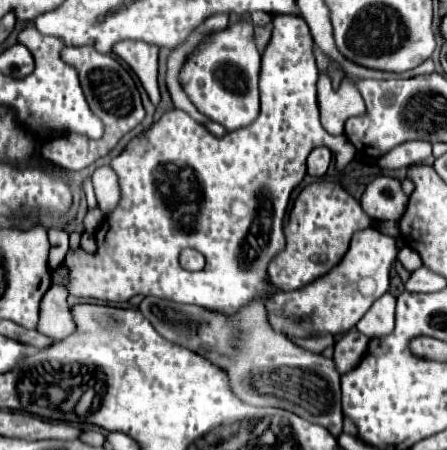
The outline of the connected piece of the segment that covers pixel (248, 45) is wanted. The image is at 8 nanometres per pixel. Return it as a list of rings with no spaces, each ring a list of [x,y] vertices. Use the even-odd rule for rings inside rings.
[[[236,22],[228,28],[206,36],[186,58],[180,70],[180,86],[190,102],[206,118],[222,124],[228,132],[252,124],[258,116],[258,72],[260,52],[254,44],[254,26],[250,22]]]

